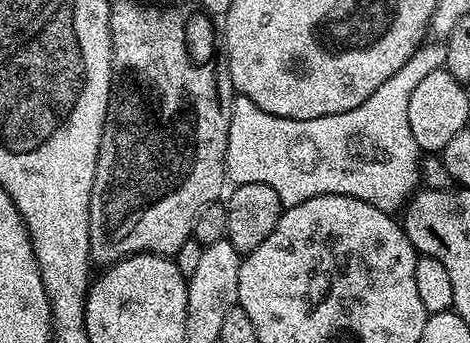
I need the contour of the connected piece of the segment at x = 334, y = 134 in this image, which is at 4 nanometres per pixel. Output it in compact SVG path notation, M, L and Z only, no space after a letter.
M422 42L399 73L387 77L363 105L347 113L314 119L275 117L263 113L255 101L237 95L225 154L228 182L271 185L279 193L282 208L320 195L350 195L384 211L400 212L419 187L419 148L407 122L407 101L419 81L427 73L442 70L447 61L445 42L429 42Z

